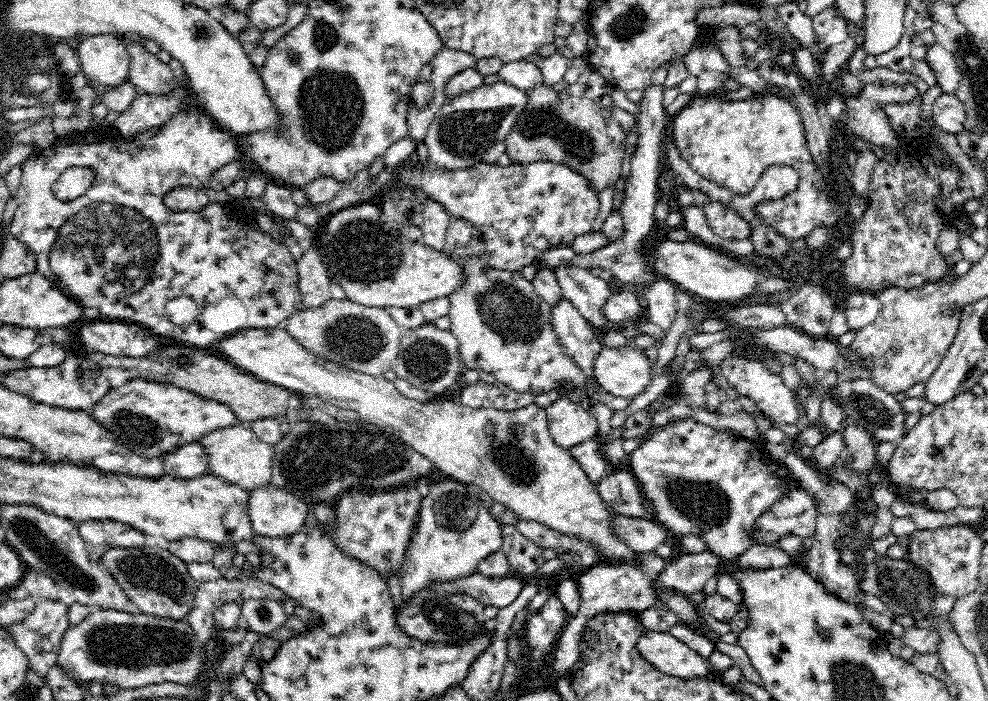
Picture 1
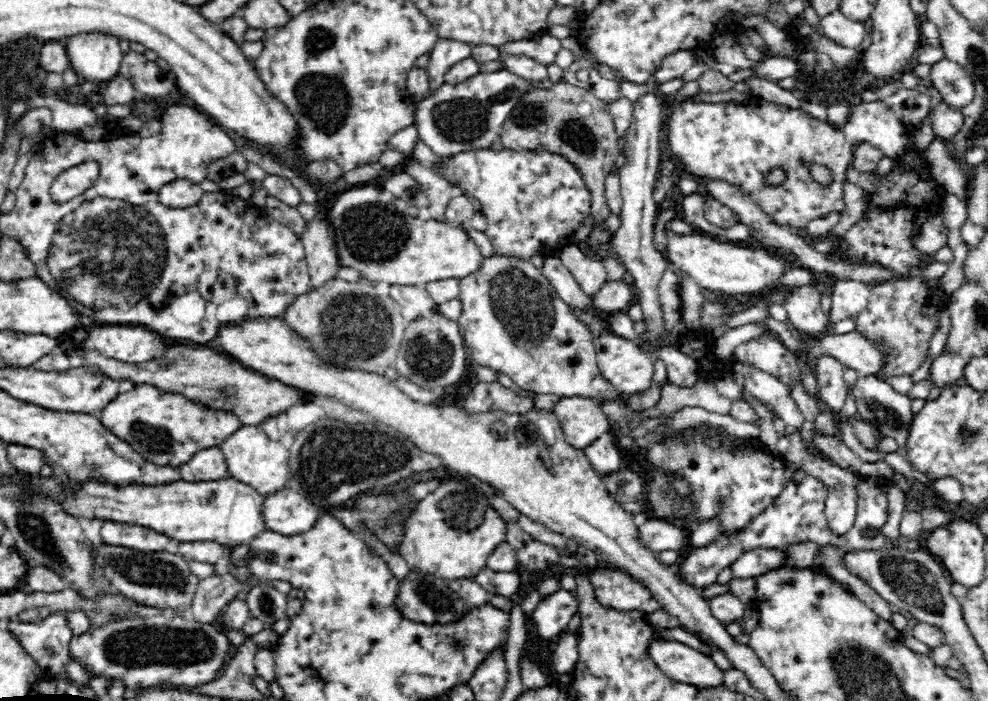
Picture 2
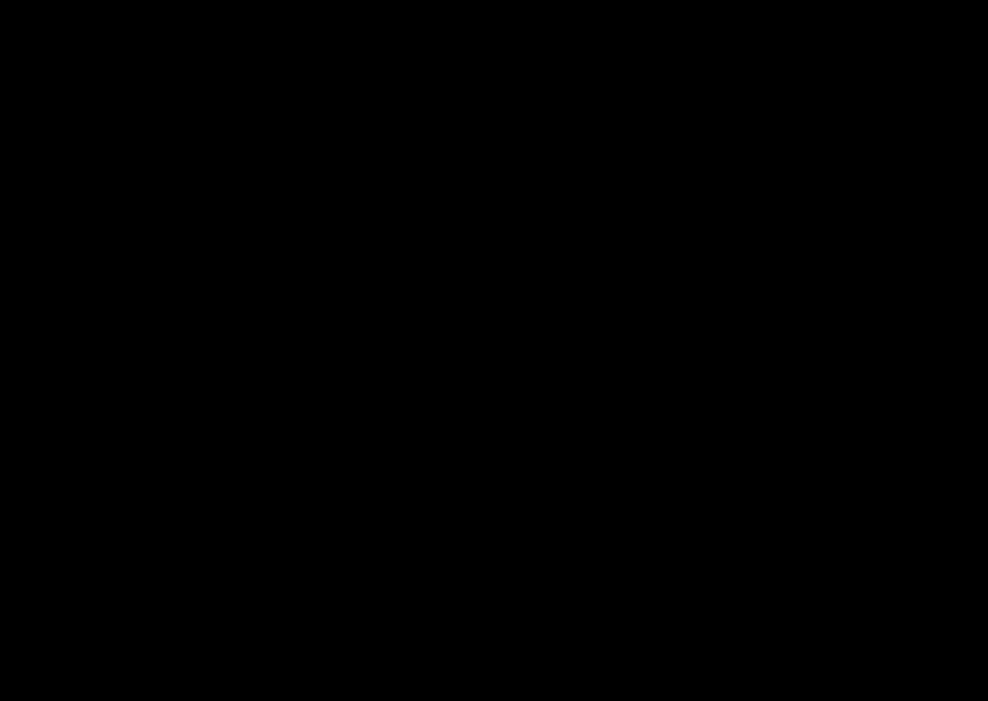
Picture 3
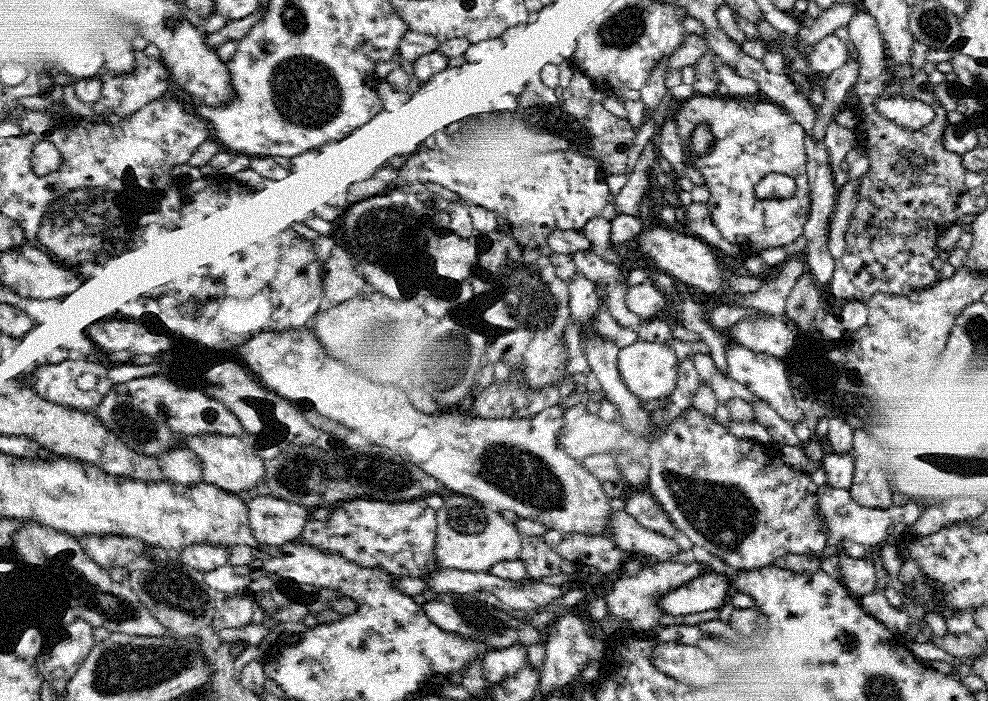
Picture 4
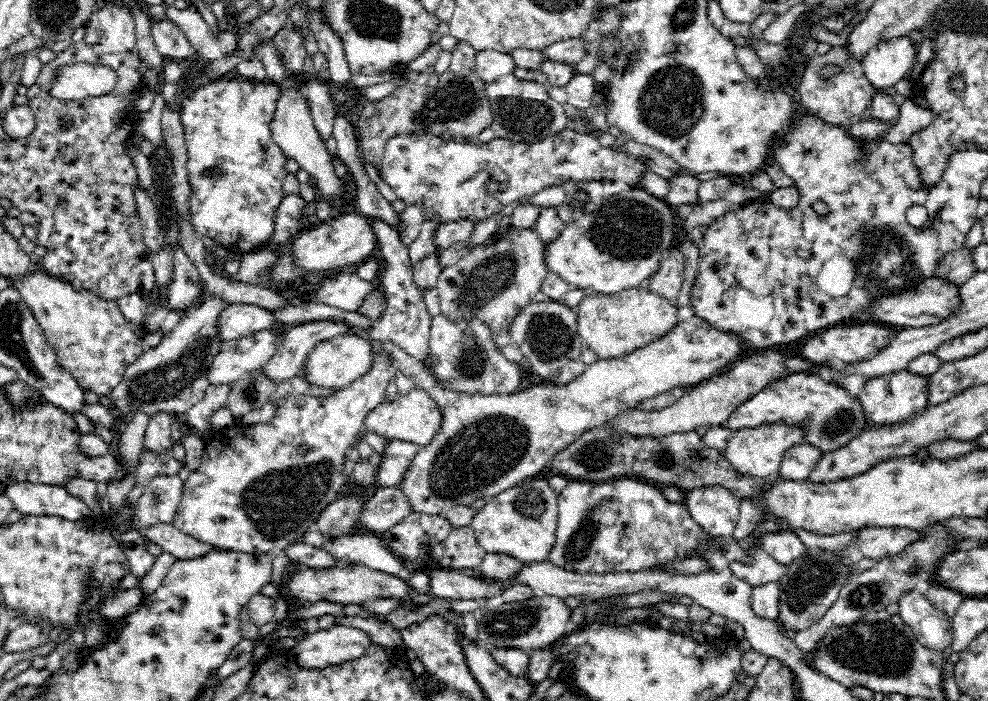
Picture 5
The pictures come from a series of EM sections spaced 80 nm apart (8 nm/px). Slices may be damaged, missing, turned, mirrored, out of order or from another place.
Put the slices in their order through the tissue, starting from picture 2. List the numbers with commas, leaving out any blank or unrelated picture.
2, 1, 4, 5

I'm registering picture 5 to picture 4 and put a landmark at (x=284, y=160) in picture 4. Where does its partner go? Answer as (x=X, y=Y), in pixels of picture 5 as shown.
(x=696, y=178)

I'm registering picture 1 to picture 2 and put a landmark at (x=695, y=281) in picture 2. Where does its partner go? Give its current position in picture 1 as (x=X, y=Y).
(x=695, y=291)

